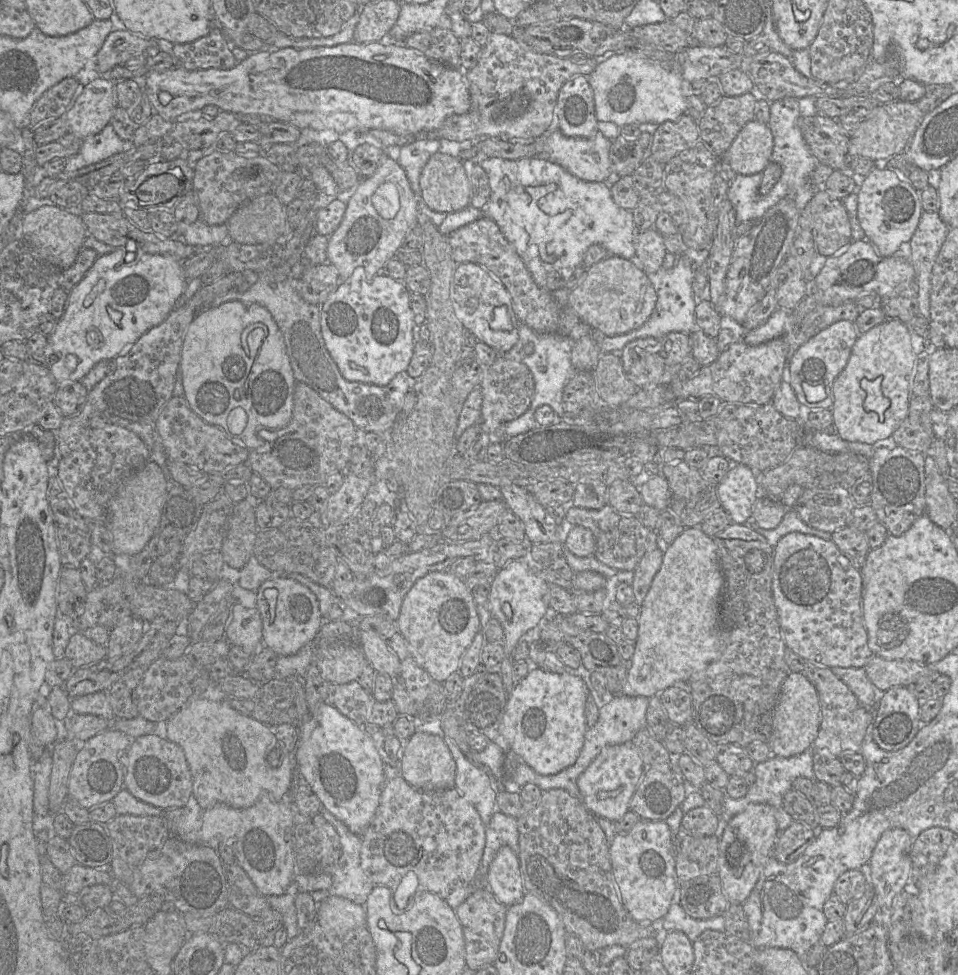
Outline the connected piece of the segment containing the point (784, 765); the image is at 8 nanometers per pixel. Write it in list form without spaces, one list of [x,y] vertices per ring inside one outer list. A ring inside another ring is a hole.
[[[810,748],[798,755],[791,756],[791,757],[781,757],[781,756],[771,755],[766,761],[756,764],[753,770],[756,776],[756,780],[752,785],[749,786],[745,796],[739,799],[733,799],[730,796],[728,796],[728,794],[726,794],[725,792],[723,812],[720,815],[718,815],[719,825],[717,828],[717,835],[719,836],[719,842],[720,842],[720,836],[723,832],[724,827],[728,823],[728,821],[735,815],[744,811],[750,804],[753,804],[753,803],[765,803],[772,806],[775,810],[775,817],[777,820],[779,835],[780,833],[785,831],[790,826],[790,824],[793,823],[793,819],[783,808],[783,795],[788,790],[793,789],[792,783],[796,778],[804,777],[804,778],[815,780],[814,770],[813,770],[813,749]]]

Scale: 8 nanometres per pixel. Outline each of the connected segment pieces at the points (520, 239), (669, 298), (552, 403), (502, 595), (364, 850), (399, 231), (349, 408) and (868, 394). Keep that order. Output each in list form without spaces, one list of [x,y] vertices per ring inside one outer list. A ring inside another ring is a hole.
[[[541,156],[517,160],[492,157],[484,159],[480,165],[489,179],[491,192],[488,202],[482,209],[468,205],[447,213],[439,226],[441,234],[448,236],[487,216],[514,246],[540,288],[546,287],[546,278],[552,271],[558,272],[564,282],[568,281],[594,244],[604,246],[609,255],[625,259],[635,257],[633,212],[615,204],[610,182],[582,181]]]
[[[677,257],[676,265],[669,270],[661,270],[654,277],[657,289],[657,301],[653,313],[648,320],[639,328],[622,335],[603,336],[595,333],[595,341],[601,353],[620,353],[625,345],[638,338],[653,337],[662,339],[669,333],[682,332],[691,334],[698,330],[695,320],[695,309],[698,301],[692,291],[694,268],[687,257]]]
[[[525,324],[520,325],[519,339],[515,344],[515,346],[508,352],[500,353],[500,354],[503,354],[505,357],[515,360],[517,362],[523,363],[528,367],[534,380],[534,395],[527,411],[524,414],[522,414],[519,418],[507,424],[505,428],[506,438],[526,433],[539,426],[535,420],[535,411],[542,405],[550,406],[554,410],[556,415],[559,417],[559,419],[562,419],[564,417],[564,409],[562,405],[563,388],[566,385],[566,383],[569,381],[569,379],[576,372],[576,370],[573,368],[571,363],[571,351],[573,345],[574,345],[574,341],[567,336],[563,336],[560,334],[538,334],[534,332],[532,329],[530,329],[528,326],[526,326]]]
[[[513,560],[499,569],[495,575],[489,593],[489,609],[492,618],[497,619],[504,631],[505,658],[499,667],[507,697],[515,688],[513,680],[512,652],[522,637],[531,629],[555,615],[548,607],[550,584],[533,571],[527,561]]]
[[[399,775],[393,778],[392,780],[386,782],[380,796],[380,802],[376,810],[376,813],[373,819],[371,820],[369,826],[362,834],[360,865],[362,870],[370,878],[374,885],[387,886],[392,890],[393,897],[394,892],[401,883],[402,879],[408,872],[412,871],[417,875],[418,878],[418,886],[416,893],[432,892],[440,896],[449,905],[457,906],[461,902],[463,902],[465,900],[465,897],[468,897],[474,890],[473,886],[478,878],[481,860],[486,844],[485,829],[486,827],[483,824],[481,817],[475,809],[475,807],[473,806],[473,804],[470,801],[468,801],[465,797],[463,797],[463,795],[455,787],[439,791],[423,791],[414,788],[401,775]]]
[[[390,156],[370,177],[362,179],[350,193],[344,217],[337,230],[329,237],[327,261],[333,264],[339,275],[339,284],[347,281],[354,270],[362,267],[367,281],[382,273],[384,265],[399,250],[409,231],[419,223],[419,207],[415,193],[412,191],[404,169]]]
[[[259,274],[259,279],[250,289],[243,293],[230,291],[217,297],[210,307],[233,300],[259,304],[271,313],[282,332],[296,382],[303,382],[312,388],[347,416],[360,433],[383,434],[392,427],[402,409],[405,395],[413,384],[407,371],[398,373],[386,386],[346,380],[325,346],[320,327],[321,306],[304,301],[298,294],[294,281],[277,282],[269,280],[267,275]]]
[[[887,319],[857,338],[848,363],[833,383],[833,423],[837,434],[847,442],[873,446],[890,445],[894,432],[908,417],[917,354],[908,327],[897,319]]]

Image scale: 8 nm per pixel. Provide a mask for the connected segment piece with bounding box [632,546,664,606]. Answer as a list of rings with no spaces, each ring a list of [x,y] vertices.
[[[658,546],[656,549],[646,552],[633,571],[634,578],[632,589],[635,602],[639,606],[642,605],[645,596],[649,591],[653,578],[661,566],[663,550],[664,547]]]

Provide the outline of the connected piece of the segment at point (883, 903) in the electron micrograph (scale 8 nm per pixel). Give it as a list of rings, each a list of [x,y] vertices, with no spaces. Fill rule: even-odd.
[[[903,828],[887,829],[879,838],[873,854],[869,860],[869,884],[873,887],[878,910],[871,923],[882,923],[888,927],[892,916],[893,903],[905,890],[912,870],[911,849],[914,838]]]

